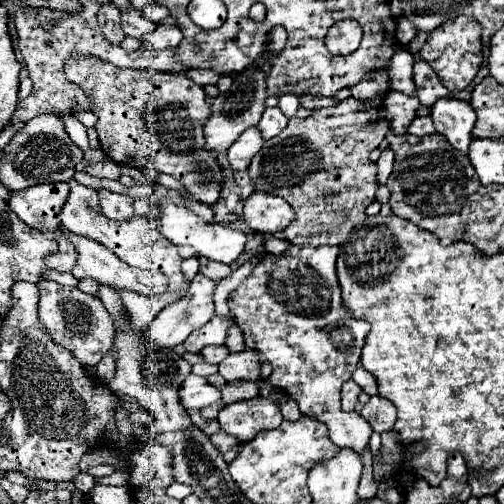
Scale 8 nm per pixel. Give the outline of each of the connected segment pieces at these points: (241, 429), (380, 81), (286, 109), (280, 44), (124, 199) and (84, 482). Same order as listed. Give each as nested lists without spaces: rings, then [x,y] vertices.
[[[252,398],[244,402],[228,404],[220,410],[218,422],[222,430],[238,438],[240,442],[250,442],[260,430],[278,428],[282,424],[280,406],[268,398]]]
[[[382,70],[382,74],[366,74],[366,78],[350,88],[352,96],[358,100],[378,100],[378,96],[390,90],[390,70]]]
[[[294,96],[280,98],[278,108],[284,112],[286,118],[294,118],[294,116],[296,116],[296,110],[298,110],[298,98],[294,98]]]
[[[278,26],[278,28],[274,28],[272,32],[270,32],[270,54],[278,54],[282,48],[284,48],[284,44],[286,44],[286,32],[282,30],[282,26]]]
[[[98,190],[100,194],[100,206],[102,214],[108,216],[110,220],[130,220],[134,218],[134,200],[130,196],[114,194],[108,190]]]
[[[80,472],[72,482],[74,482],[74,486],[76,486],[78,490],[82,490],[84,494],[86,494],[86,492],[90,492],[90,490],[92,490],[92,486],[94,486],[94,478],[92,478],[90,474],[86,474],[86,472]]]

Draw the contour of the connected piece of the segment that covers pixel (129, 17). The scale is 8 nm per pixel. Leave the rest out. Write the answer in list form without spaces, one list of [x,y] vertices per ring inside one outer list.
[[[134,6],[120,10],[120,26],[126,36],[132,36],[136,40],[142,40],[142,34],[154,28],[154,24],[144,14],[140,14]]]

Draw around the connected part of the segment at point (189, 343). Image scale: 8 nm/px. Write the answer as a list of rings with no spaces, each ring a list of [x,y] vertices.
[[[216,314],[204,328],[194,330],[186,338],[186,342],[184,342],[186,350],[188,352],[198,352],[198,350],[202,350],[204,346],[210,346],[210,344],[224,344],[228,326],[230,326],[230,320]]]

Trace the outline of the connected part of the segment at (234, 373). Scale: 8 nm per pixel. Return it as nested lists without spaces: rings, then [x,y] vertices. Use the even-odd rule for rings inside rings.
[[[246,350],[240,354],[230,354],[226,358],[226,362],[220,364],[220,376],[230,384],[238,382],[238,380],[246,380],[246,382],[260,380],[258,352]]]

